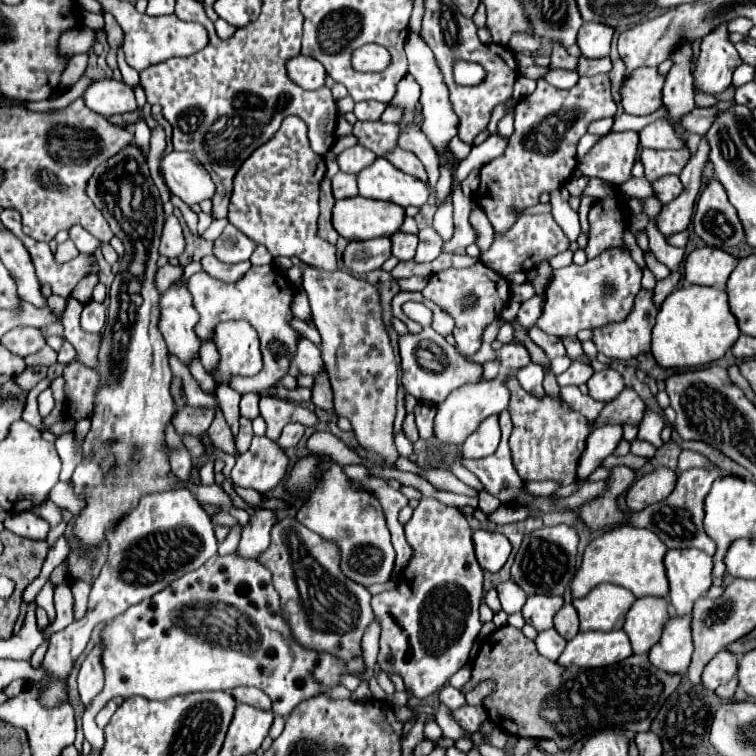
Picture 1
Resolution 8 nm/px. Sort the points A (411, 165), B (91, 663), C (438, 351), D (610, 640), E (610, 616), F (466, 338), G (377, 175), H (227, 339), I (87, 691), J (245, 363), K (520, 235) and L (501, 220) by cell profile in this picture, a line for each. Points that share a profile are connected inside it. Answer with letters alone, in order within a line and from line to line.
A
B I
C
D
E
F
G
H J
K
L

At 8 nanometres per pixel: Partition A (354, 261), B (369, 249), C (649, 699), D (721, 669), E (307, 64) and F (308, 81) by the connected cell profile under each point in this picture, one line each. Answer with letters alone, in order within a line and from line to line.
A B
C
D
E F

